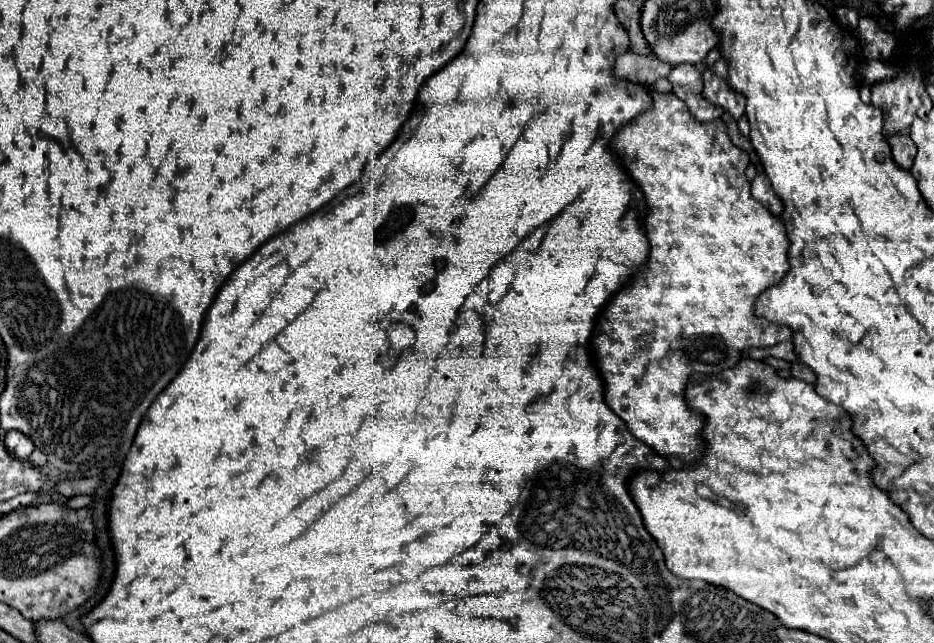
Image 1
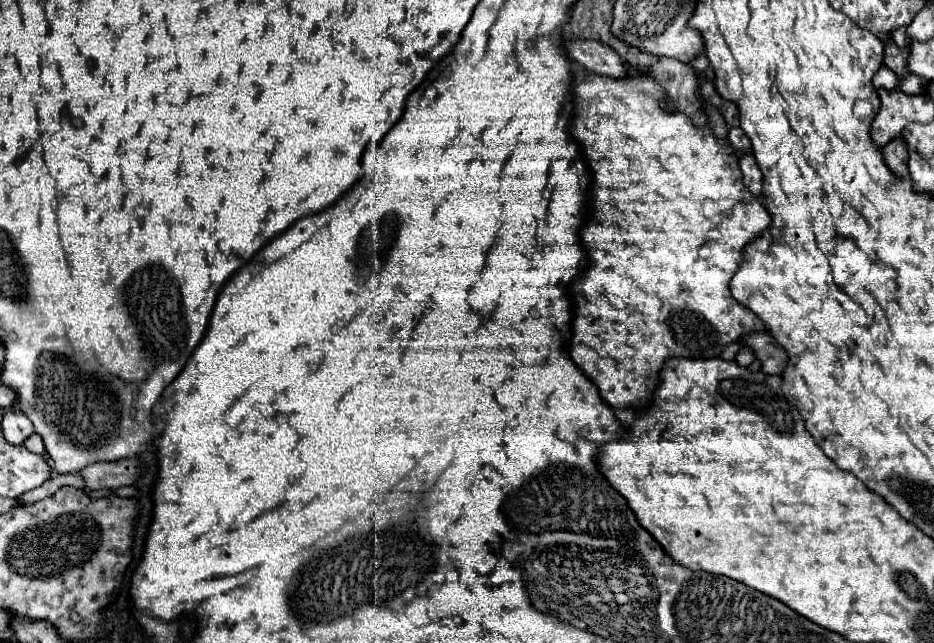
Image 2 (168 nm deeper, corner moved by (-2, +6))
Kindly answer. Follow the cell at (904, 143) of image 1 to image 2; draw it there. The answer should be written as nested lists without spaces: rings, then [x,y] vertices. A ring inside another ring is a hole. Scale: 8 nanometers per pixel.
[[[898,136],[894,138],[894,142],[888,142],[882,148],[882,156],[884,162],[888,164],[888,168],[900,176],[900,178],[908,178],[908,166],[906,166],[906,158],[908,158],[908,146],[904,144],[904,138]]]

